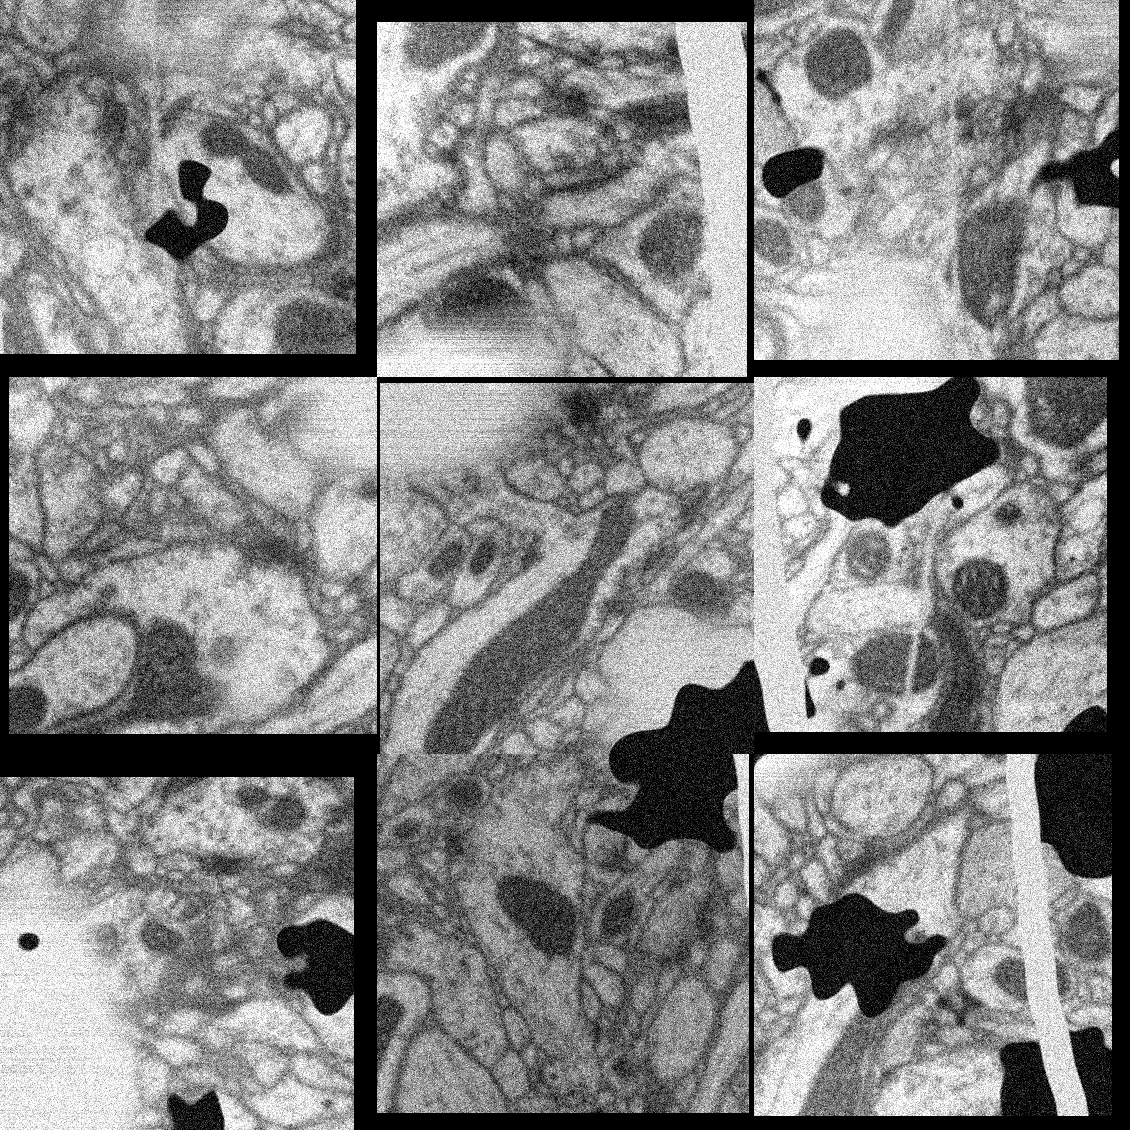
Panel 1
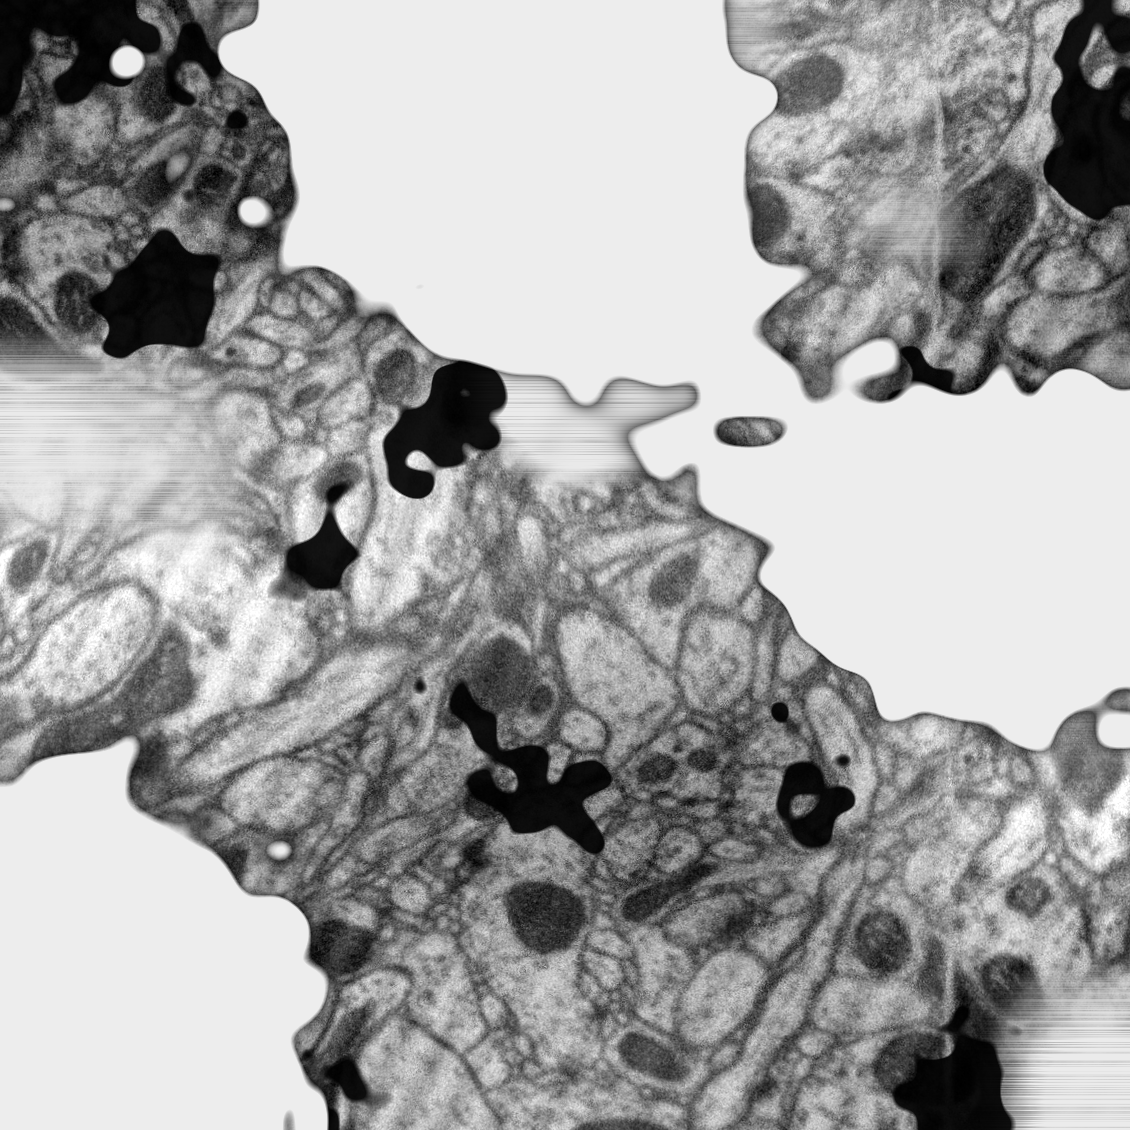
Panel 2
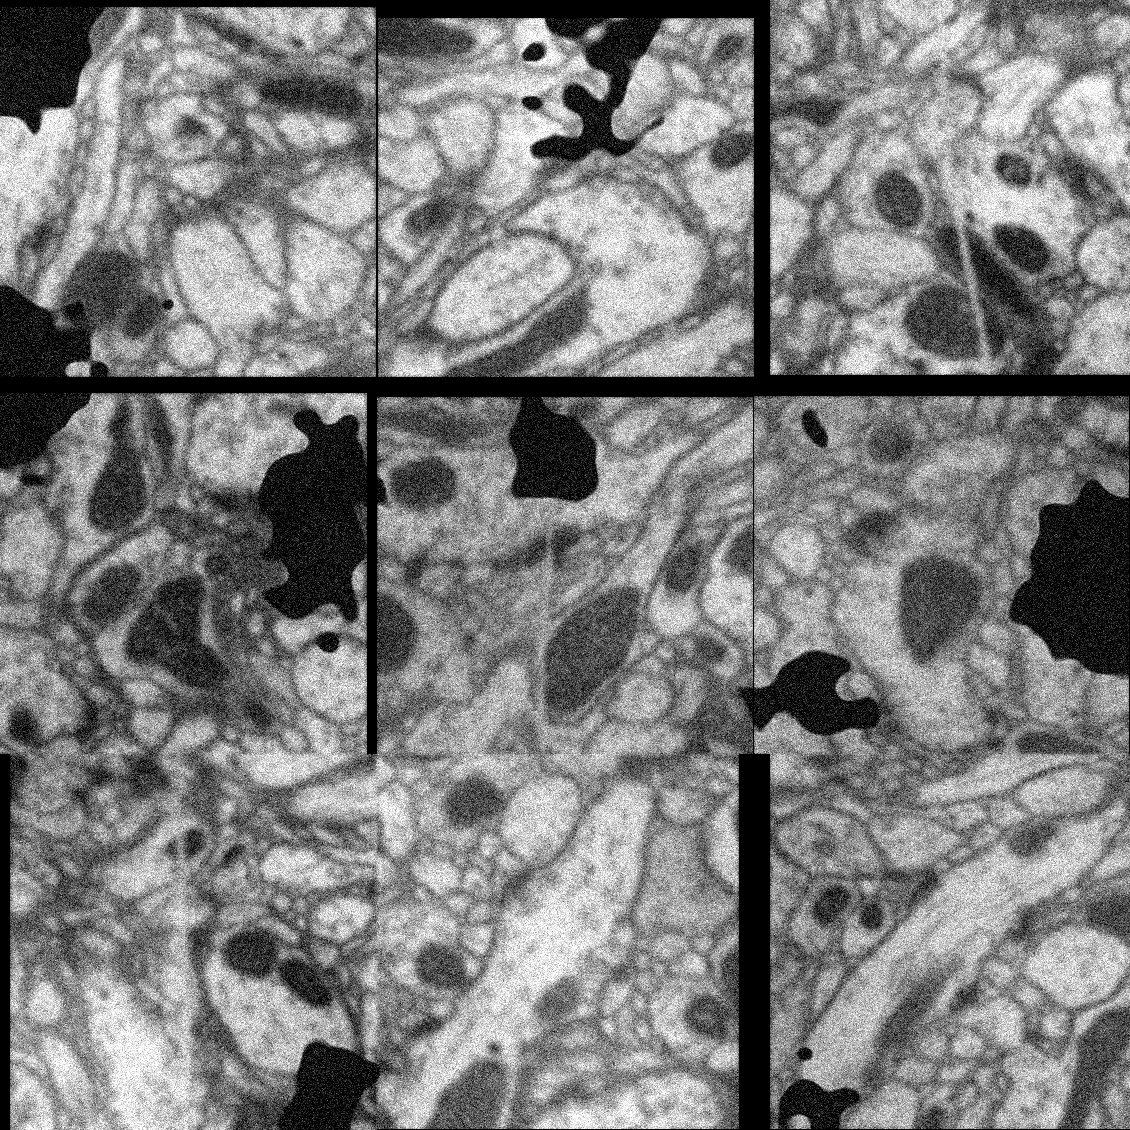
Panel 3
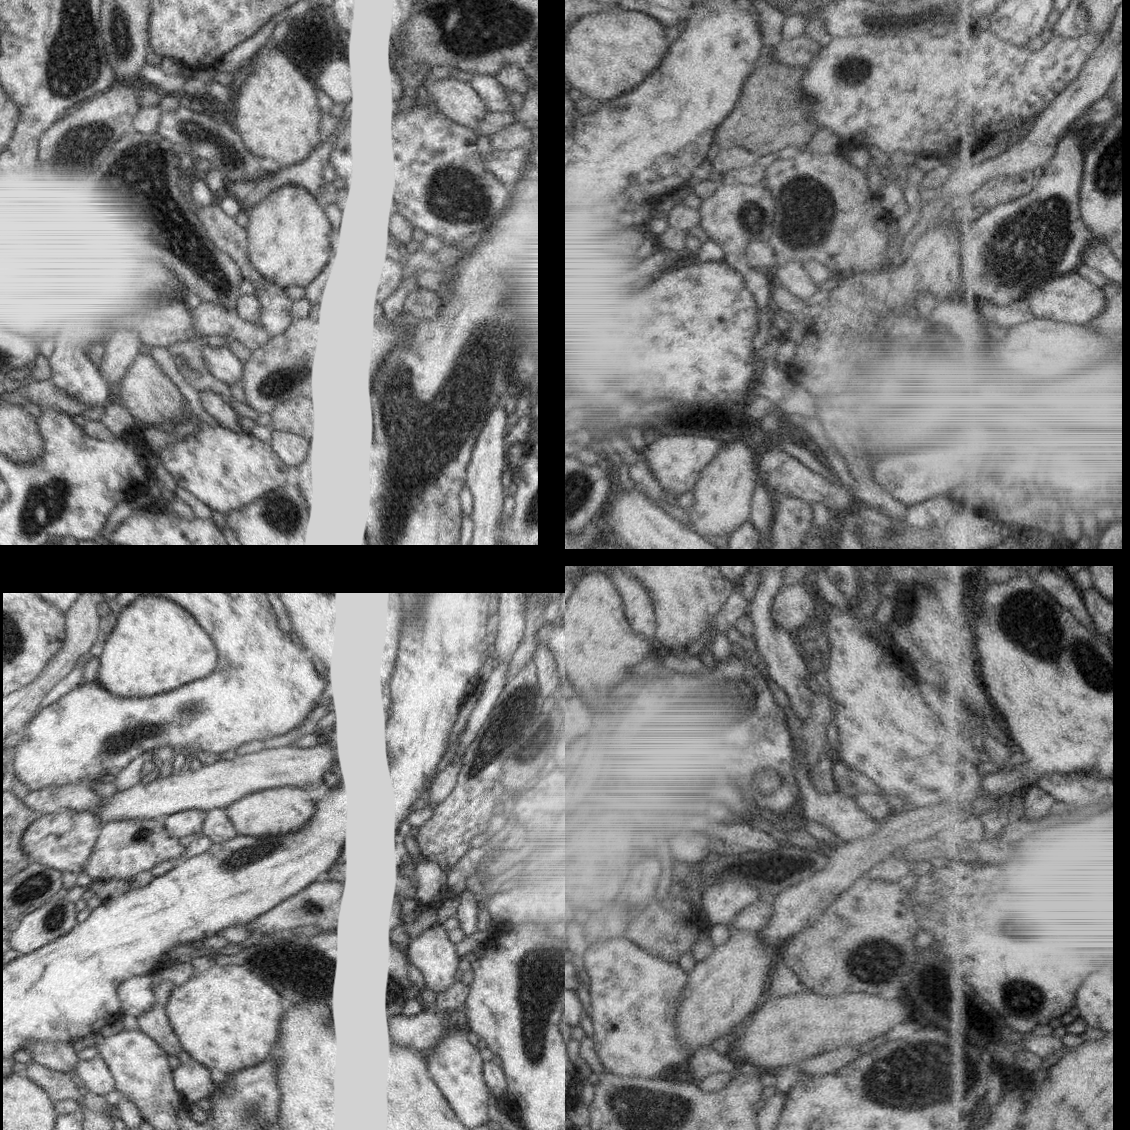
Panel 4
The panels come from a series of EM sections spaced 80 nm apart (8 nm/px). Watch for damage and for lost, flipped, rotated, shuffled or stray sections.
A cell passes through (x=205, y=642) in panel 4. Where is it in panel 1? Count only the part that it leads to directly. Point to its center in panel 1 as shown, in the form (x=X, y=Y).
(x=77, y=673)

